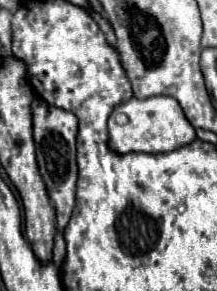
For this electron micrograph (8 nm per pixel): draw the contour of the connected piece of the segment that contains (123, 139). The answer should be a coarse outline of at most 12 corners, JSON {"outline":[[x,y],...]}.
{"outline":[[170,96],[112,110],[110,148],[162,154],[196,140]]}

